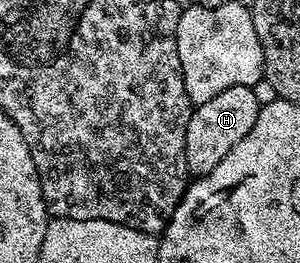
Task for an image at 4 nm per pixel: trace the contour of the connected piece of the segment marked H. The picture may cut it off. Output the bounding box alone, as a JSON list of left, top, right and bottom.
[186,85,260,176]

